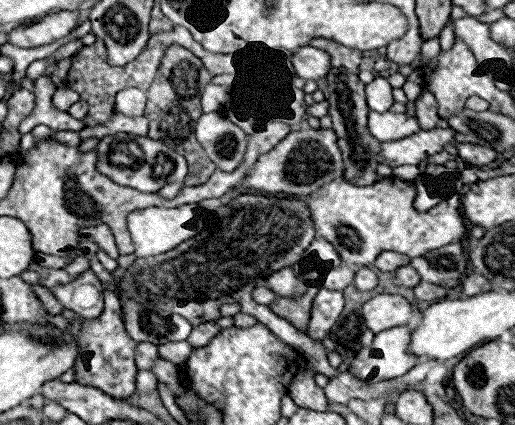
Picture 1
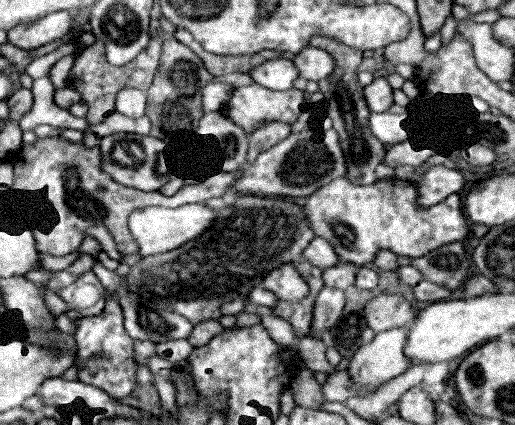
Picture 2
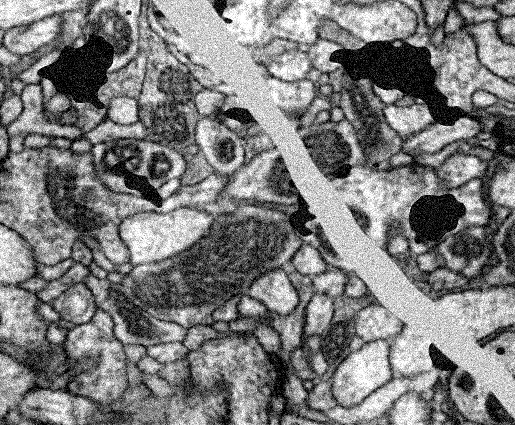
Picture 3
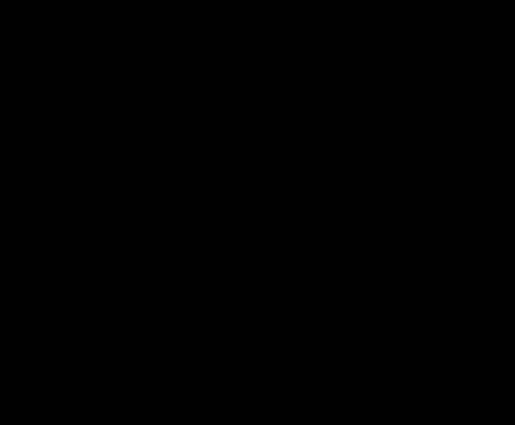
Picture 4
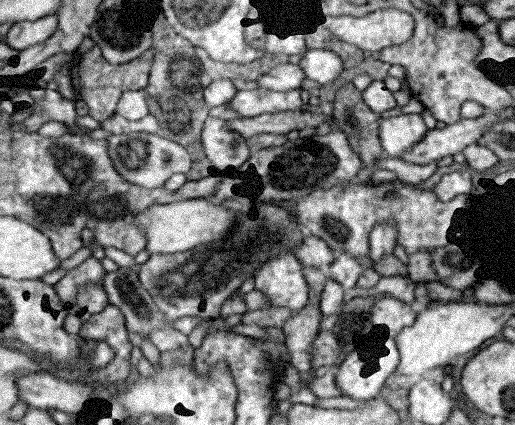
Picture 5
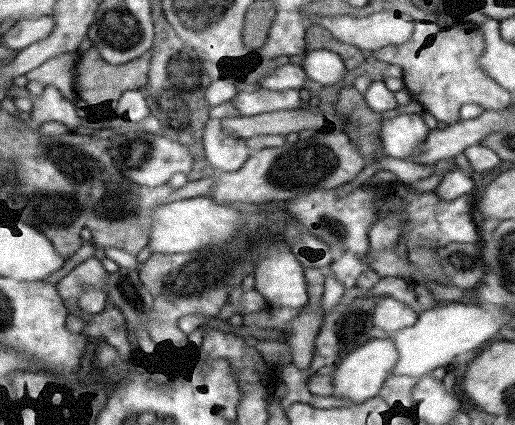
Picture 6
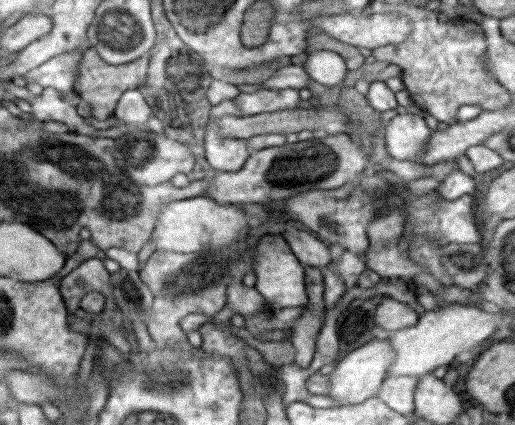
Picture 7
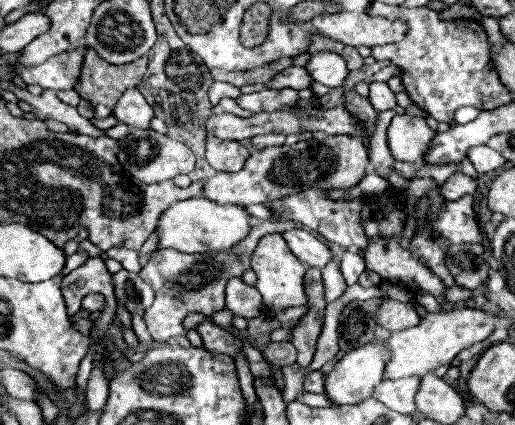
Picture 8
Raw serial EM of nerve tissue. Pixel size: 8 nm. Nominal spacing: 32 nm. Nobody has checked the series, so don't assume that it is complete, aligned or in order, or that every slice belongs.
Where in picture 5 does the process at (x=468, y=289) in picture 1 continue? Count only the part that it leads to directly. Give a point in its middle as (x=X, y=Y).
(x=489, y=293)

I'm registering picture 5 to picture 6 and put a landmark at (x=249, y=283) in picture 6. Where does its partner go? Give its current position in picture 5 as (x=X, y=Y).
(x=249, y=283)

